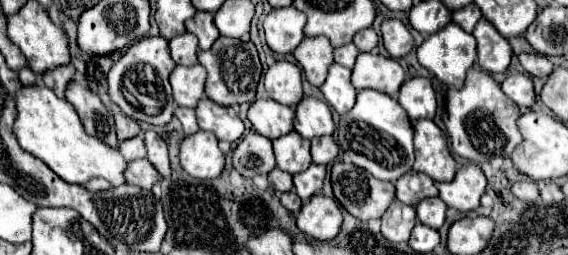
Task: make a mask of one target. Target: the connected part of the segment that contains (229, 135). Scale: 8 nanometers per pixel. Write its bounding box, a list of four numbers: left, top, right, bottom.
[196,99,244,141]

